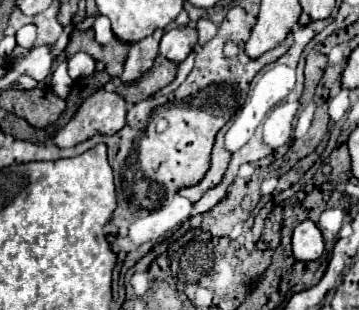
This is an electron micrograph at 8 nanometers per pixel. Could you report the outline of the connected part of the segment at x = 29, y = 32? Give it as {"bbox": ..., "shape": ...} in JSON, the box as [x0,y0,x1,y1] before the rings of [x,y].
{"bbox":[16,24,36,48],"shape":[[[26,24],[26,26],[16,34],[16,42],[18,42],[18,46],[22,46],[22,48],[32,48],[34,38],[36,38],[36,26],[34,26],[34,24]]]}

